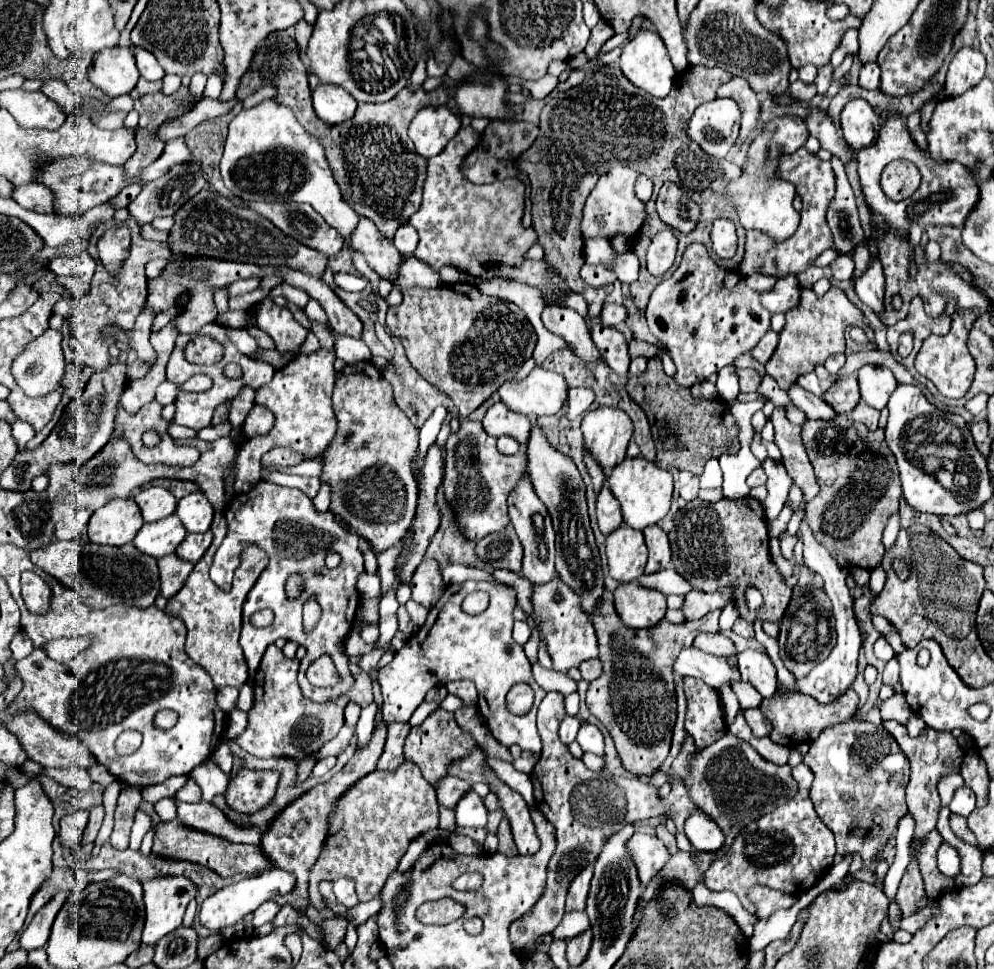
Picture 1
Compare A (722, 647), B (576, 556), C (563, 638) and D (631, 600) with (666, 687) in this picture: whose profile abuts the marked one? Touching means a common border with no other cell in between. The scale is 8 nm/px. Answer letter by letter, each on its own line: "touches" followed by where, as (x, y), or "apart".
A: touches (703, 632)
B: touches (595, 606)
C: touches (595, 634)
D: touches (631, 628)

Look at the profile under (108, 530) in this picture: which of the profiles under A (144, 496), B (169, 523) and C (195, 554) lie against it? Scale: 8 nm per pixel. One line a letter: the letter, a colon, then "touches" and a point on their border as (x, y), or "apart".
A: touches (138, 508)
B: touches (137, 532)
C: apart

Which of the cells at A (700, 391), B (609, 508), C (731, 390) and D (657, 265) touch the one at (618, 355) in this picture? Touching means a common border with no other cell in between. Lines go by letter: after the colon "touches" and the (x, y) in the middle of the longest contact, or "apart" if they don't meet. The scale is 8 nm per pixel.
A: apart
B: apart
C: apart
D: apart

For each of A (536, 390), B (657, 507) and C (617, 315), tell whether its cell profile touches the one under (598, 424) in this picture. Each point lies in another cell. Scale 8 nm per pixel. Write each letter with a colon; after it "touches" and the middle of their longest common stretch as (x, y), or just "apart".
A: apart
B: touches (617, 464)
C: apart

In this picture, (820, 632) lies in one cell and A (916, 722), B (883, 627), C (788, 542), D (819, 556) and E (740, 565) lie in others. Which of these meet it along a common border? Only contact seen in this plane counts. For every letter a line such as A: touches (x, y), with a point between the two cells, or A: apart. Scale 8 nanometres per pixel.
A: apart
B: apart
C: apart
D: touches (835, 635)
E: touches (784, 616)

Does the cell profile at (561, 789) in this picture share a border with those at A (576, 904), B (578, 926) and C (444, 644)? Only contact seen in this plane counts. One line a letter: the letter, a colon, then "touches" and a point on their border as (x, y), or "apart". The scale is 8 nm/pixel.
A: touches (570, 885)
B: touches (559, 922)
C: touches (536, 725)

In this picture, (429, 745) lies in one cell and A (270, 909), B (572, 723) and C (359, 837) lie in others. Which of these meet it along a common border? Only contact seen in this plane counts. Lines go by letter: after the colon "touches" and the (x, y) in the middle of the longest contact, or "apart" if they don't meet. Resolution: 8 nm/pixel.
A: apart
B: apart
C: touches (420, 771)

